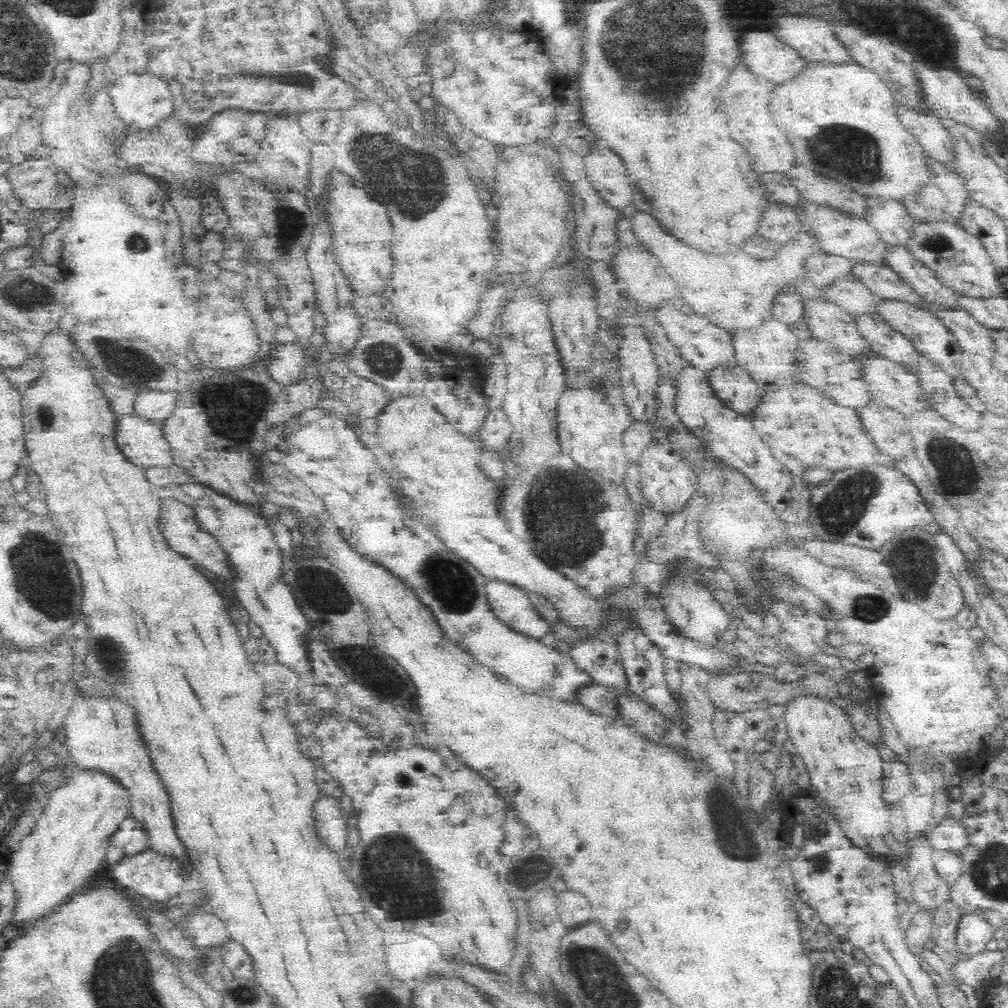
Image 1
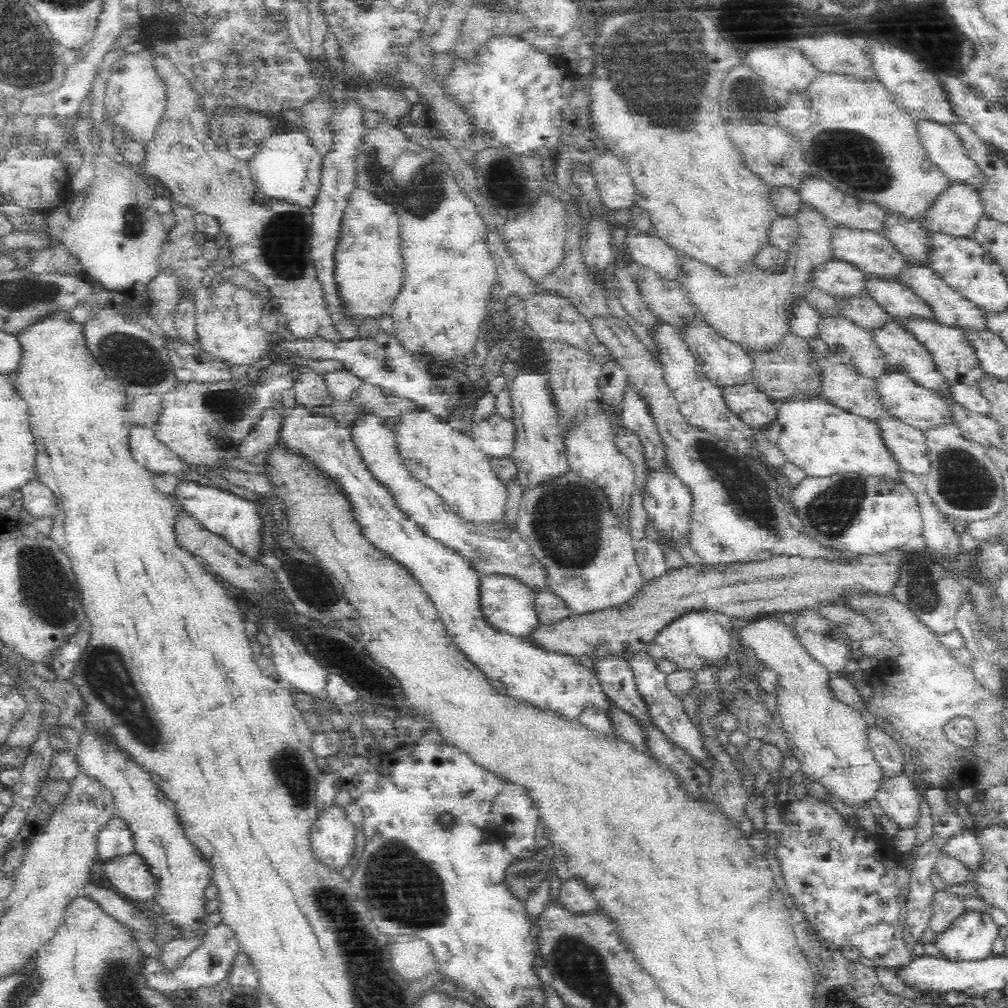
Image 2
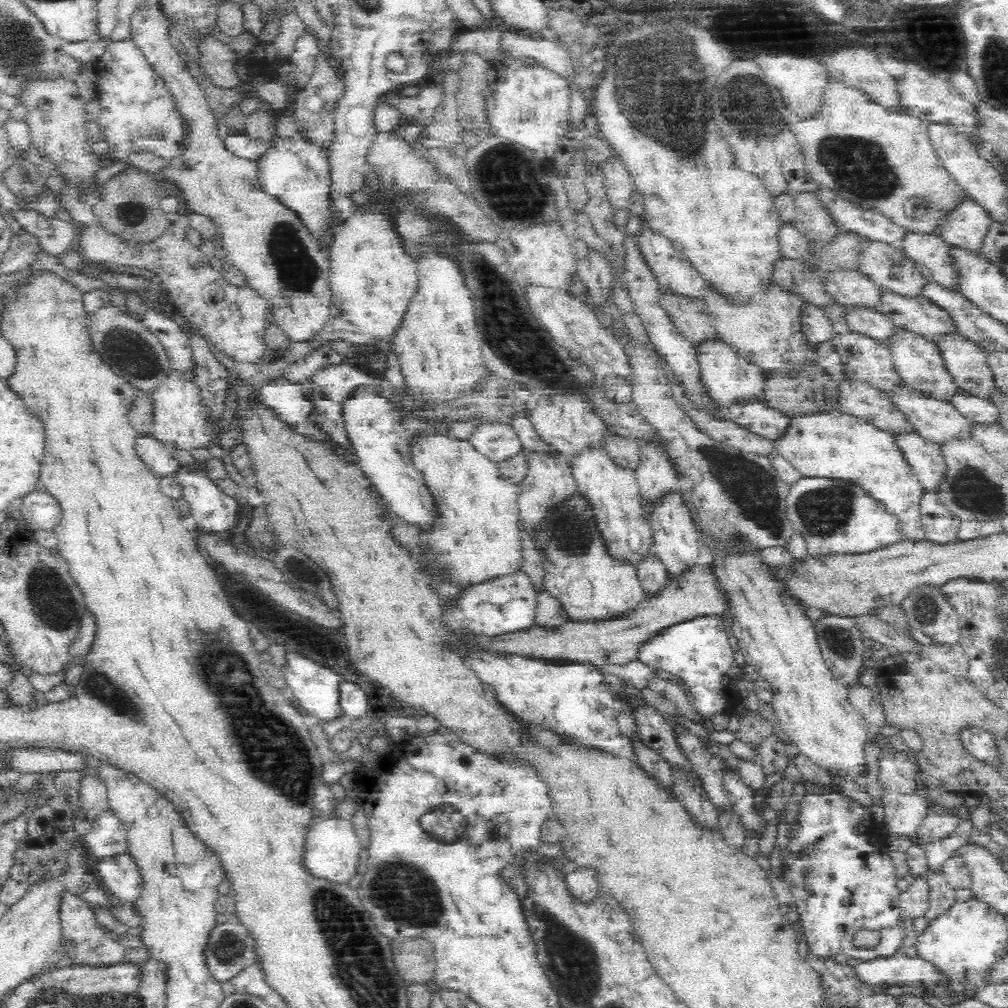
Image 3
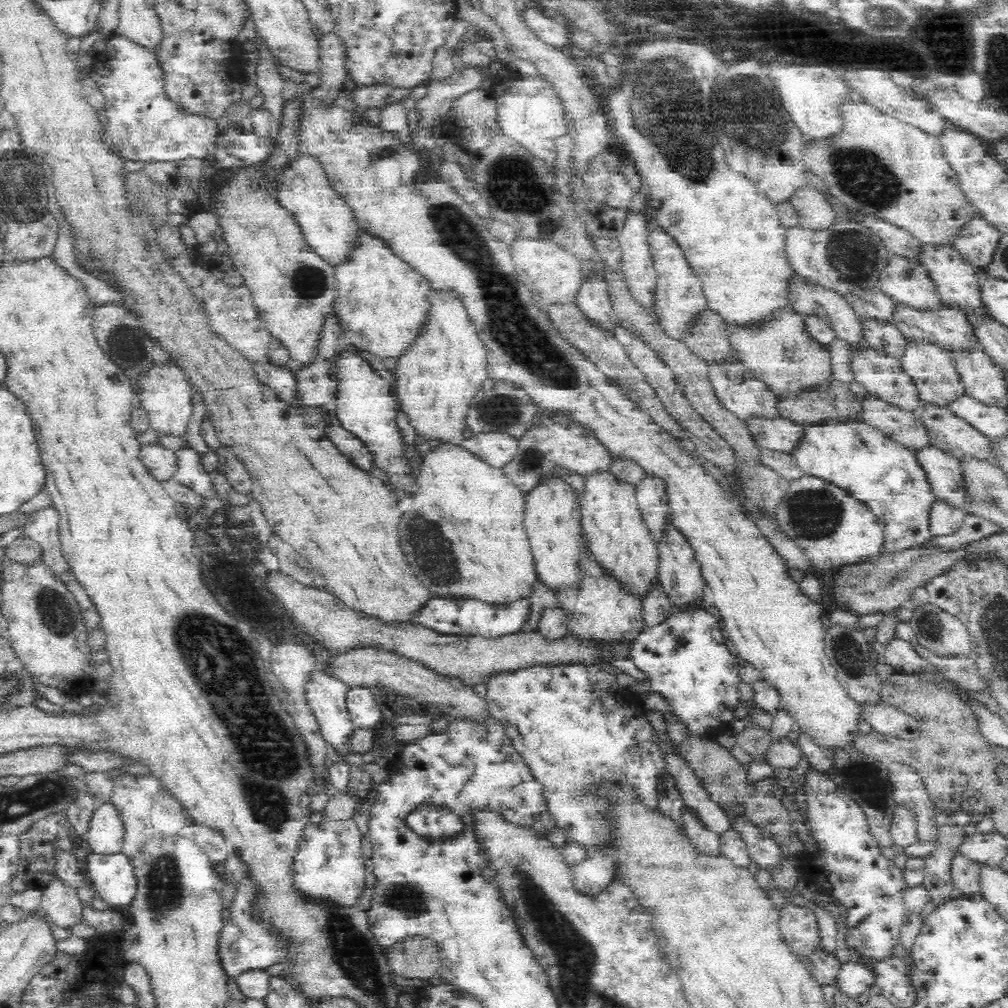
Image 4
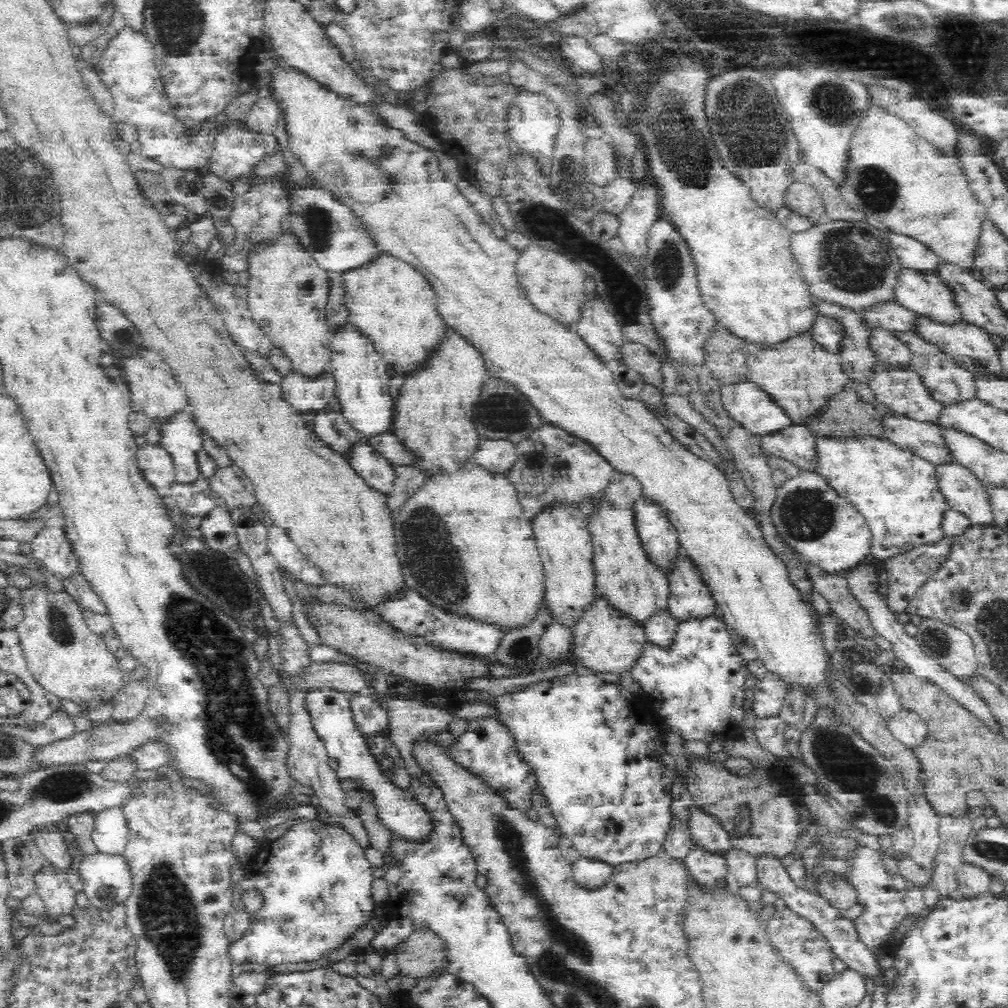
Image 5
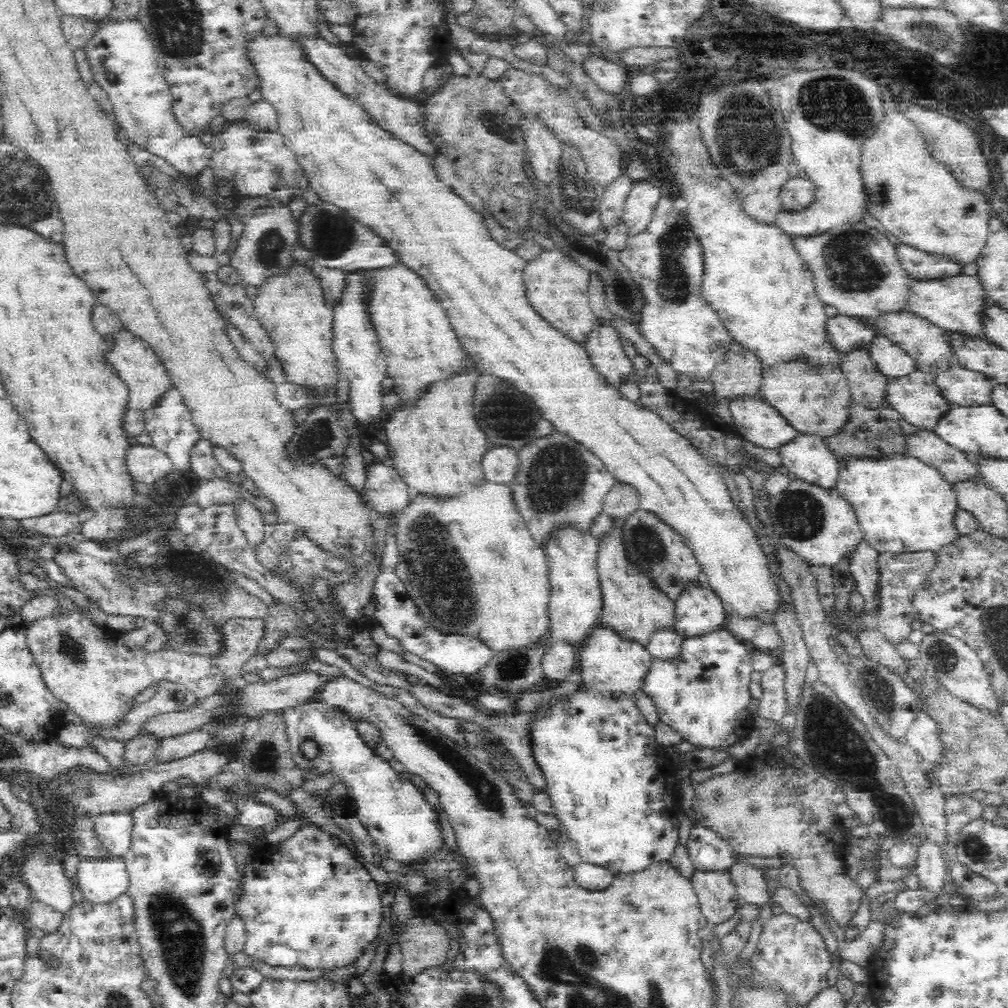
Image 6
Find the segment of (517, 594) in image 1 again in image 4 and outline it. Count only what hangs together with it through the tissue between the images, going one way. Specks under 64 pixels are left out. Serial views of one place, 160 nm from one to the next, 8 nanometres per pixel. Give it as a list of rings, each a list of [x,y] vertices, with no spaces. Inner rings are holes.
[[[433,596],[420,610],[418,623],[438,634],[458,636],[499,637],[523,631],[530,618],[530,597],[520,597],[505,603],[488,603],[474,598],[442,598]]]

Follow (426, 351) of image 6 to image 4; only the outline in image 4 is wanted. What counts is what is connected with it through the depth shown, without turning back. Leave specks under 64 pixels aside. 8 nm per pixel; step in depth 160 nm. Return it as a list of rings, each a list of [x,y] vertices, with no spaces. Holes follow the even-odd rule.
[[[359,227],[345,257],[333,267],[336,298],[333,315],[351,347],[384,358],[400,358],[412,344],[429,309],[429,282],[382,240]]]

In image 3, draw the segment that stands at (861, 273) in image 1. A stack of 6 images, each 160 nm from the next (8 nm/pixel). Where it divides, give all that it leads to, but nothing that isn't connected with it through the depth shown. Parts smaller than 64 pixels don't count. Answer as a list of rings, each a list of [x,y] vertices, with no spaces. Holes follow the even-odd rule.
[[[880,288],[878,311],[893,322],[895,328],[918,333],[924,337],[956,331],[949,314],[922,295],[906,297]]]

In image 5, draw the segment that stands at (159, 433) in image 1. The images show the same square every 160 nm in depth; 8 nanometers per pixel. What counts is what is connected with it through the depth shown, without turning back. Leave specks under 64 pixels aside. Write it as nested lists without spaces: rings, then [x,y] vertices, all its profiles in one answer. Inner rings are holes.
[[[145,443],[136,452],[136,458],[140,471],[147,478],[147,482],[160,493],[167,493],[170,486],[175,483],[175,468],[170,453],[160,444]]]

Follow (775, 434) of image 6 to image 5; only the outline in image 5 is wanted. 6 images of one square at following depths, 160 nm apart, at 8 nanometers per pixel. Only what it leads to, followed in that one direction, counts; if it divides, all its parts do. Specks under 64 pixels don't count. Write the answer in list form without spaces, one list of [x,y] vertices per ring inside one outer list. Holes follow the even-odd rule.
[[[719,382],[724,409],[736,423],[753,435],[788,428],[792,420],[776,401],[754,382]]]

